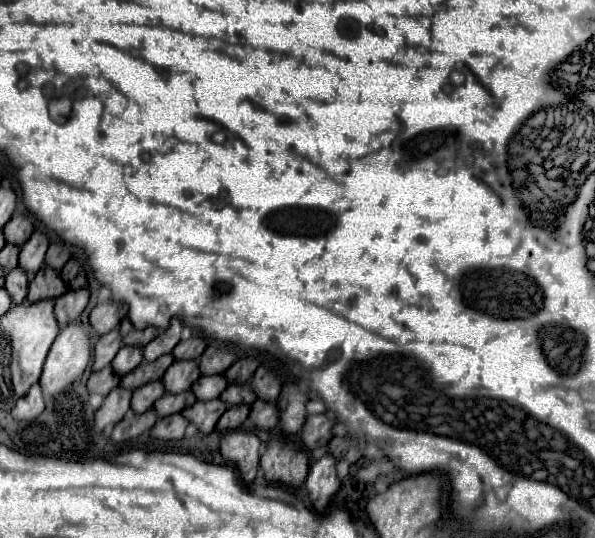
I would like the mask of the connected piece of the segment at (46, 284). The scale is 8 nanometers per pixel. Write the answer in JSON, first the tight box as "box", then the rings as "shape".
{"box":[29,266,67,302],"shape":[[[43,266],[29,284],[29,300],[37,302],[41,298],[57,298],[67,292],[67,282],[61,278],[61,272],[51,266]]]}

